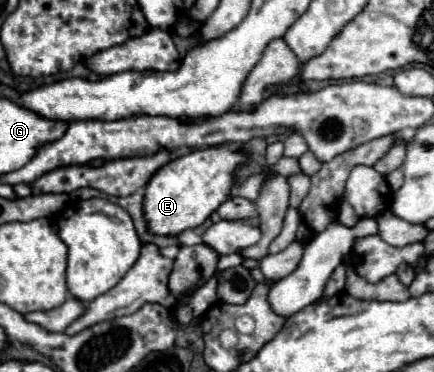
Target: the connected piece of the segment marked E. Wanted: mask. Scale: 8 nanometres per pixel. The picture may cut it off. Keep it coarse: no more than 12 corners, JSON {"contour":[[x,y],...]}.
{"contour":[[194,150],[150,178],[148,232],[200,226],[230,196],[244,150]]}

